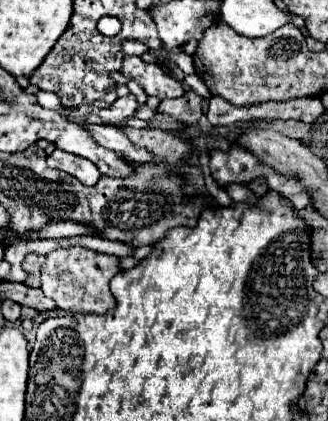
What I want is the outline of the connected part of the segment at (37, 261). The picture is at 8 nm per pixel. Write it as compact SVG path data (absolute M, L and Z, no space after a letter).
M27 255L25 261L23 261L23 269L27 273L27 279L25 279L25 285L29 287L39 287L41 281L39 281L39 267L43 263L43 255Z

